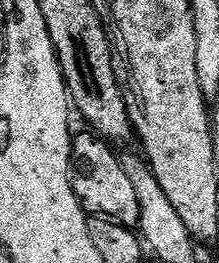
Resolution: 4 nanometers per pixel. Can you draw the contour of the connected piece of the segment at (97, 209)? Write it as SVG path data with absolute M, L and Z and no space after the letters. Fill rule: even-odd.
M77 133L72 140L72 187L80 205L89 215L113 218L123 226L139 227L138 195L130 184L130 176L126 176L126 168L122 168L121 155L115 154L112 151L115 149L105 139L87 133Z

